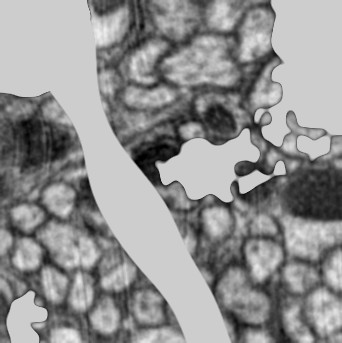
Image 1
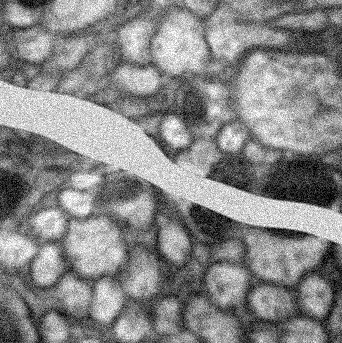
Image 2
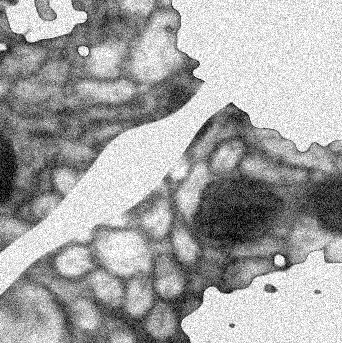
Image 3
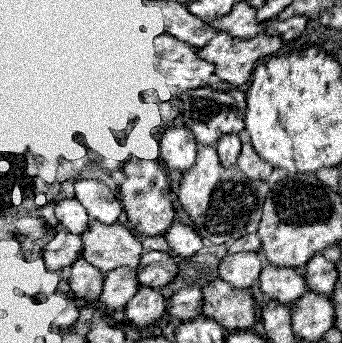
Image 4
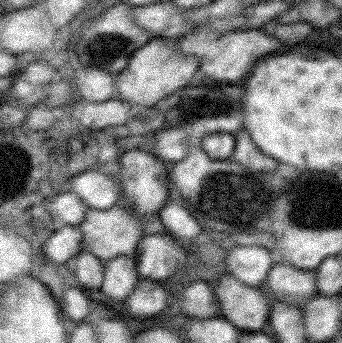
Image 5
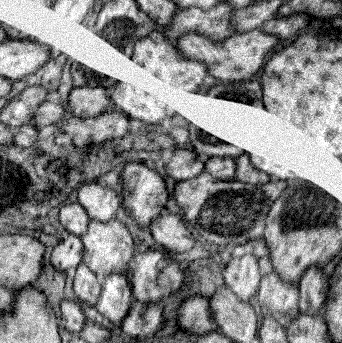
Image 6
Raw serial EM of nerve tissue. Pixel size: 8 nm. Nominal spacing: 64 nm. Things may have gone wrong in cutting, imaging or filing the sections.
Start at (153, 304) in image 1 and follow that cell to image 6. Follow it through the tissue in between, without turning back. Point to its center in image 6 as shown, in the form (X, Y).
(197, 318)

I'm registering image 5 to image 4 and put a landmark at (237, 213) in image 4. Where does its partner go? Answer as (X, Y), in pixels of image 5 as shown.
(236, 202)

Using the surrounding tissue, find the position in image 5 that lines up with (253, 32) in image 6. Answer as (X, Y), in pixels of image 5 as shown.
(250, 33)

